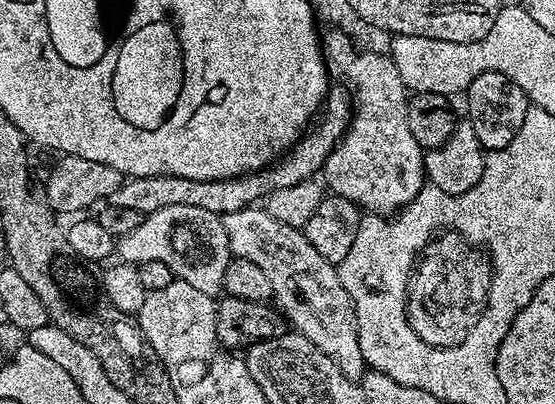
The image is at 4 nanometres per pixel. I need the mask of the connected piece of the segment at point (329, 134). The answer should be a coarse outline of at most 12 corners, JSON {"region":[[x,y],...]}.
{"region":[[340,83],[279,161],[241,177],[129,177],[110,203],[225,215],[313,180],[348,129]]}

